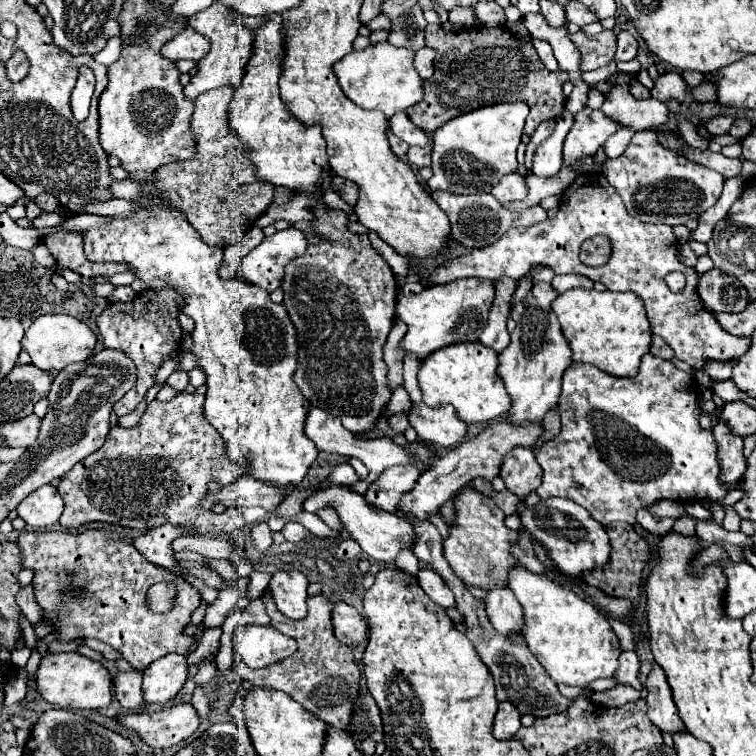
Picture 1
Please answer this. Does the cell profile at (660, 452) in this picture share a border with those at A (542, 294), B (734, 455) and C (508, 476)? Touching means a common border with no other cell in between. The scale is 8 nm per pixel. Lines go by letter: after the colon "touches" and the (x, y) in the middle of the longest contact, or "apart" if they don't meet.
A: touches (561, 381)
B: touches (717, 461)
C: touches (541, 469)

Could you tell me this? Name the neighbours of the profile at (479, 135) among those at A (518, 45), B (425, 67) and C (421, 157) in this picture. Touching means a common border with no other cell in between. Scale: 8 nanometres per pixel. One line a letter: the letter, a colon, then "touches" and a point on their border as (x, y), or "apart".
A: touches (483, 106)
B: apart
C: touches (430, 155)

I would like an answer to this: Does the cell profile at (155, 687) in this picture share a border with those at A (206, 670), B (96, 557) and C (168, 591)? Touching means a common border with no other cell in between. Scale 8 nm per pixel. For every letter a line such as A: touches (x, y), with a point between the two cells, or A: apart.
A: touches (183, 686)
B: touches (163, 656)
C: apart

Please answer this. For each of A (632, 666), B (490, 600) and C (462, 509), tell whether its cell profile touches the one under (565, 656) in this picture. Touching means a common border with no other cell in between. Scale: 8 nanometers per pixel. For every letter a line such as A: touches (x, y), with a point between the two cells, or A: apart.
A: touches (618, 664)
B: touches (521, 609)
C: touches (509, 571)

